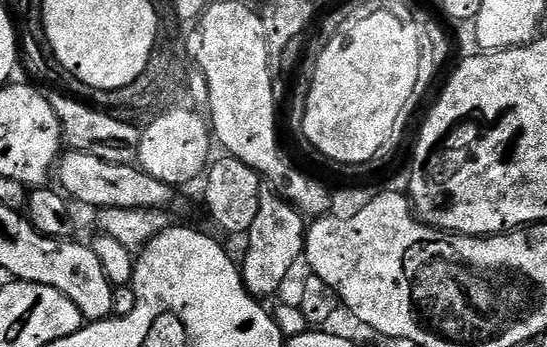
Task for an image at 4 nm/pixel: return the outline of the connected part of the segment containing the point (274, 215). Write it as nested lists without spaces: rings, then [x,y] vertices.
[[[265,187],[261,193],[261,202],[258,206],[256,220],[250,227],[247,234],[247,251],[245,259],[241,261],[241,274],[243,284],[252,296],[258,299],[266,299],[265,297],[275,294],[285,283],[287,277],[294,269],[297,261],[302,260],[304,241],[306,239],[307,221],[302,212],[296,210],[286,199],[272,188]]]

